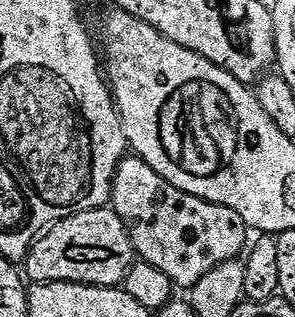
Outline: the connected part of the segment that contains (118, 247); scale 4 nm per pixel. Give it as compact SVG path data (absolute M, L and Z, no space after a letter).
M110 207L78 212L48 228L36 240L25 261L25 276L36 284L73 282L114 288L127 279L129 270L137 262L131 235L123 220Z

